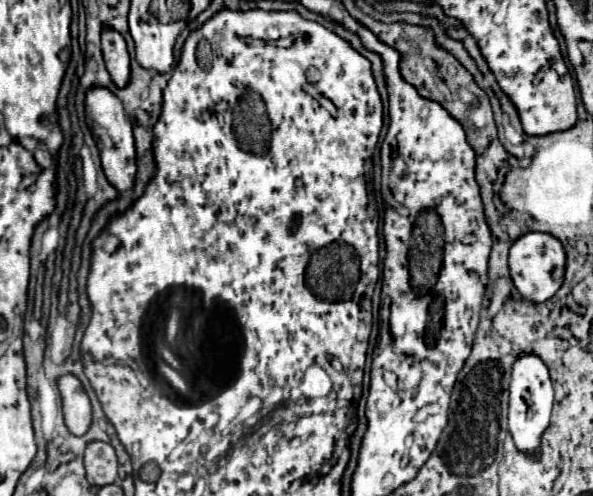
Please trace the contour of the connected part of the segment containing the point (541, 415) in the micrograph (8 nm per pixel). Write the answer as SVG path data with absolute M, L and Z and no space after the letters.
M521 352L513 362L509 384L509 432L519 450L535 452L539 448L541 434L549 426L551 406L553 406L553 386L545 362L533 352Z

